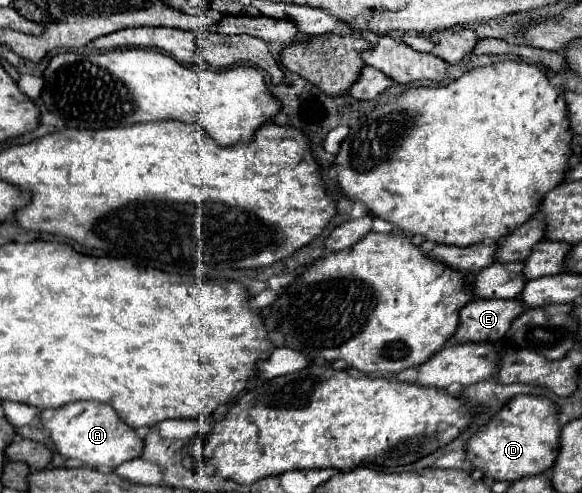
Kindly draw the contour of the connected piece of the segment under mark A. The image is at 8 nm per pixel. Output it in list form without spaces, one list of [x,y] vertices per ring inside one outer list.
[[[77,401],[57,409],[45,409],[41,411],[41,423],[61,455],[81,459],[95,469],[117,469],[121,463],[139,457],[143,451],[143,439],[137,437],[135,429],[121,421],[111,405],[99,401]]]

